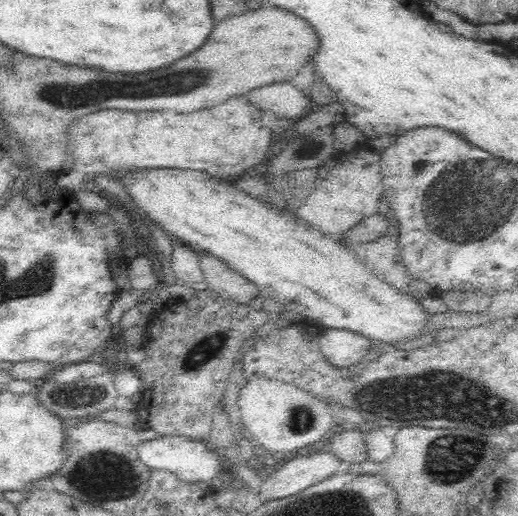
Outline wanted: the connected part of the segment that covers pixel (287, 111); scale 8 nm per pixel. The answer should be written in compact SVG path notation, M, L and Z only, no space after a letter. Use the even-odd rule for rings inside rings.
M272 83L254 89L250 95L252 105L274 111L276 120L299 119L308 110L308 100L300 90L290 83Z

